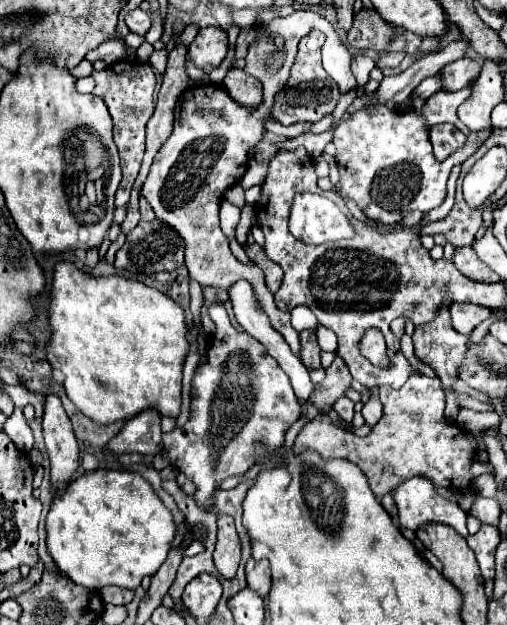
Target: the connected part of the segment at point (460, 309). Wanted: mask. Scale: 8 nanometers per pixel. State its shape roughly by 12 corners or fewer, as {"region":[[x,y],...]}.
{"region":[[452,303],[456,331],[470,335],[490,309],[474,303]]}

